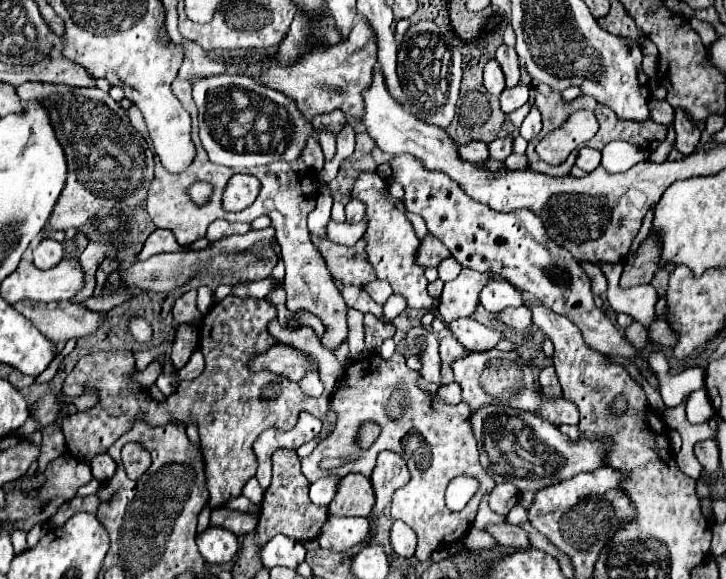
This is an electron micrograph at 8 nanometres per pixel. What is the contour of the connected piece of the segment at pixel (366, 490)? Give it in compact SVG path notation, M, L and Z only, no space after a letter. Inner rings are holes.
M349 473L347 477L341 479L337 495L329 505L329 513L337 515L337 517L353 517L353 515L355 517L367 517L373 507L375 507L375 491L371 489L371 479L357 475L357 473Z

